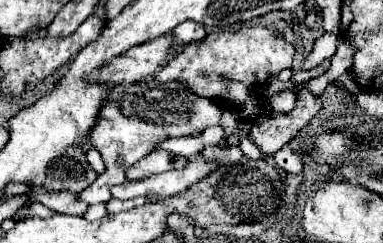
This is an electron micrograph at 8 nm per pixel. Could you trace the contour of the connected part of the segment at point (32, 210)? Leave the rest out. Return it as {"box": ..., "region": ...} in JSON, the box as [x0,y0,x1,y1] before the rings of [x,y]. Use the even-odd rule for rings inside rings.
{"box":[17,202,53,218],"region":[[[27,202],[19,208],[17,214],[21,214],[21,218],[33,218],[33,216],[49,216],[53,212],[47,206],[43,206],[41,202]]]}

